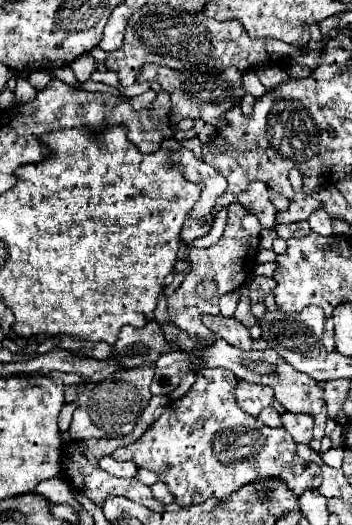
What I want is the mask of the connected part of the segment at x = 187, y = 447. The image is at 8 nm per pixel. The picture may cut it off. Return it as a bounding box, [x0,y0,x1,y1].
[112,367,322,507]

